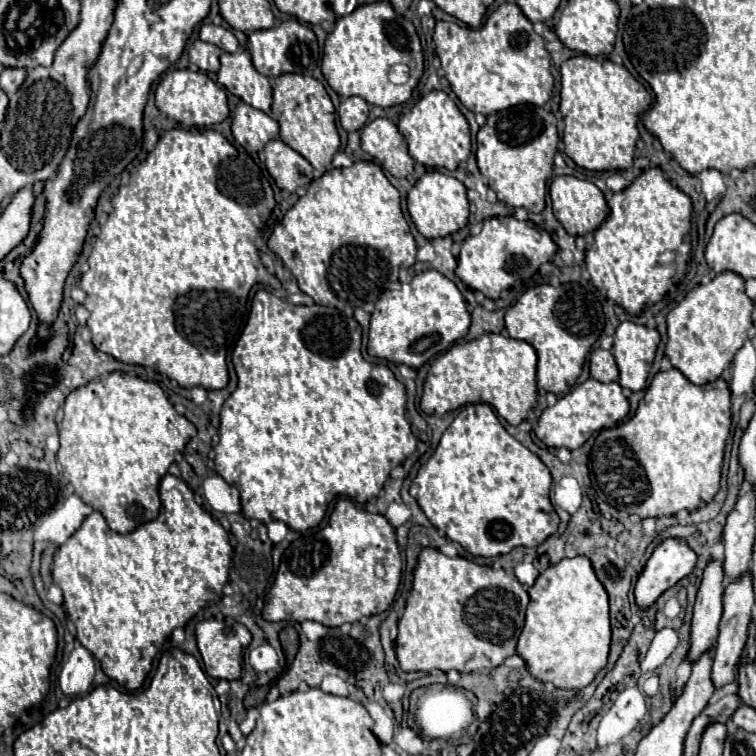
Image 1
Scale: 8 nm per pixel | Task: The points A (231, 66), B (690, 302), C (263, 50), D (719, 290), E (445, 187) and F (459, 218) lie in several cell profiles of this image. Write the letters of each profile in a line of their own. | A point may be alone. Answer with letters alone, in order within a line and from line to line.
A
B D
C
E F

